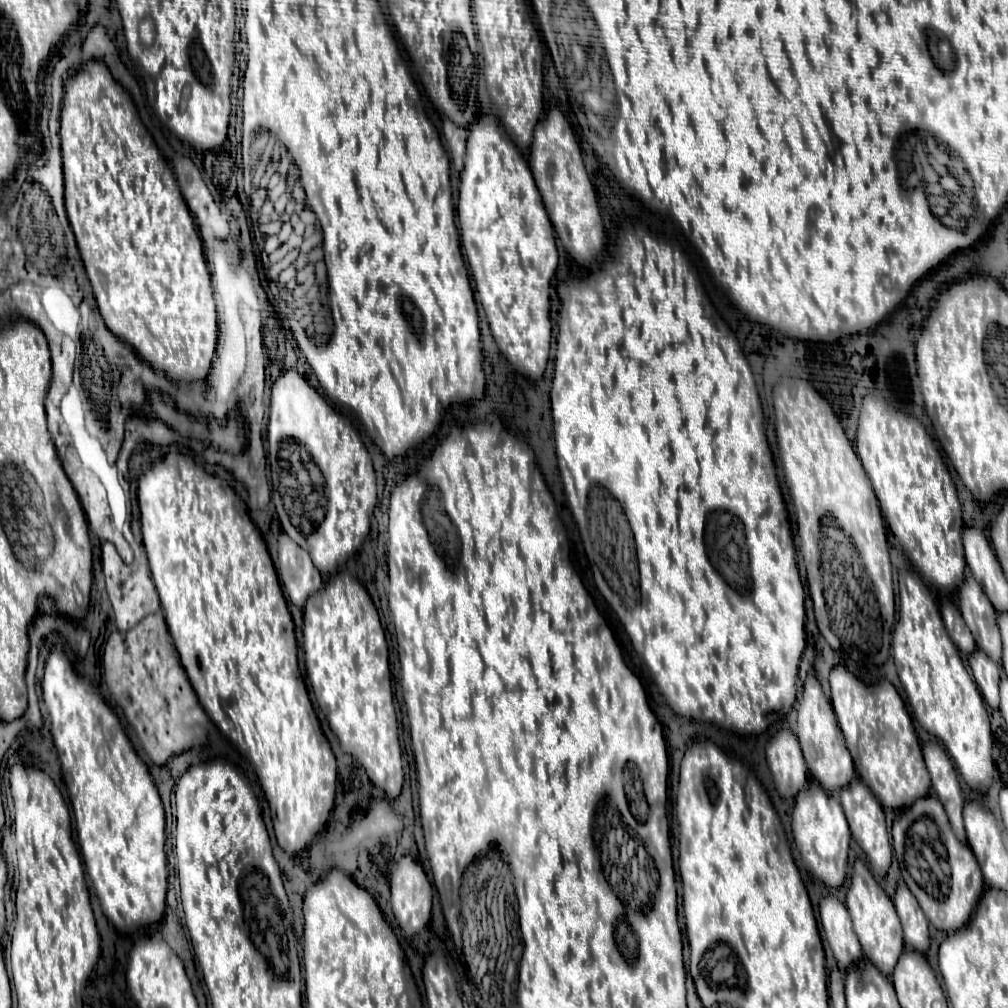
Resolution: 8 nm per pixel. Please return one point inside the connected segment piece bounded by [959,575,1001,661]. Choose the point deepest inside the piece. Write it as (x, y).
(980, 616)

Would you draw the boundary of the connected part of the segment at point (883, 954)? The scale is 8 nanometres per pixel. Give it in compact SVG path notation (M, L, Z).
M859 859L853 865L853 875L851 875L851 885L847 891L845 905L847 905L849 915L853 919L853 929L861 941L865 957L869 957L881 969L881 973L885 973L889 977L897 965L897 959L899 959L903 947L905 947L901 921L897 917L895 905L889 899L889 895L879 887L879 883L871 875L869 867Z

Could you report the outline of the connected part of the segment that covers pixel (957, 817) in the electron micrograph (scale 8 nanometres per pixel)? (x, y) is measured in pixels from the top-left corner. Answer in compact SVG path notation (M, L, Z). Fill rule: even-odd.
M929 741L923 745L923 757L925 757L927 769L931 773L931 789L943 801L945 811L949 813L949 821L953 825L953 831L957 833L957 837L961 841L965 841L963 793L961 793L957 771L953 767L947 751L935 741Z

